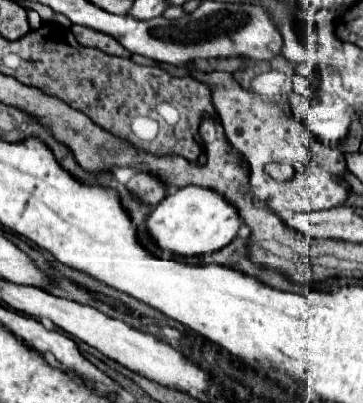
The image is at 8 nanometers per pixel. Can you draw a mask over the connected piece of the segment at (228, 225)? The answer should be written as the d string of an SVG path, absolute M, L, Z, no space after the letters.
M184 186L170 192L152 210L146 226L160 248L180 256L196 256L210 254L230 244L238 236L242 218L236 206L232 206L220 192L202 186Z

